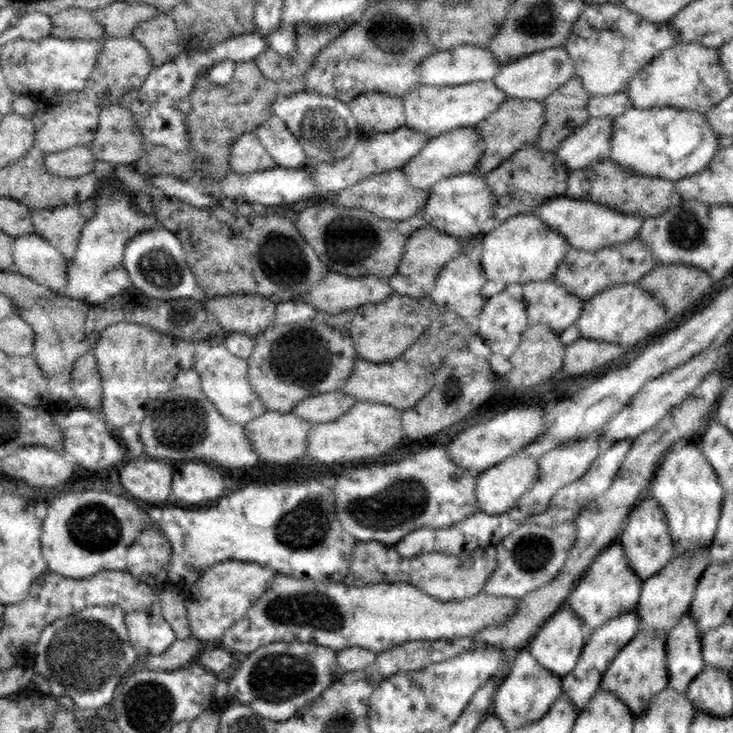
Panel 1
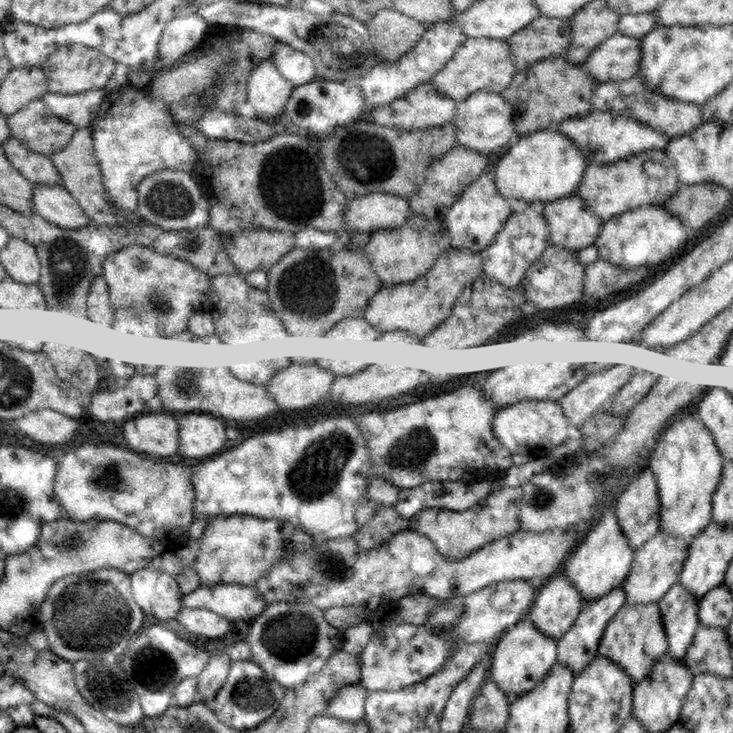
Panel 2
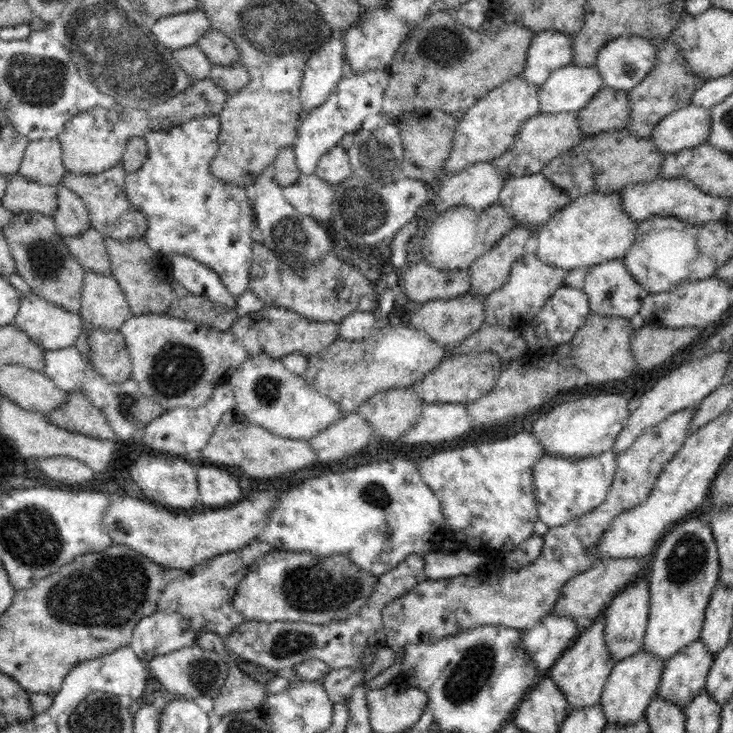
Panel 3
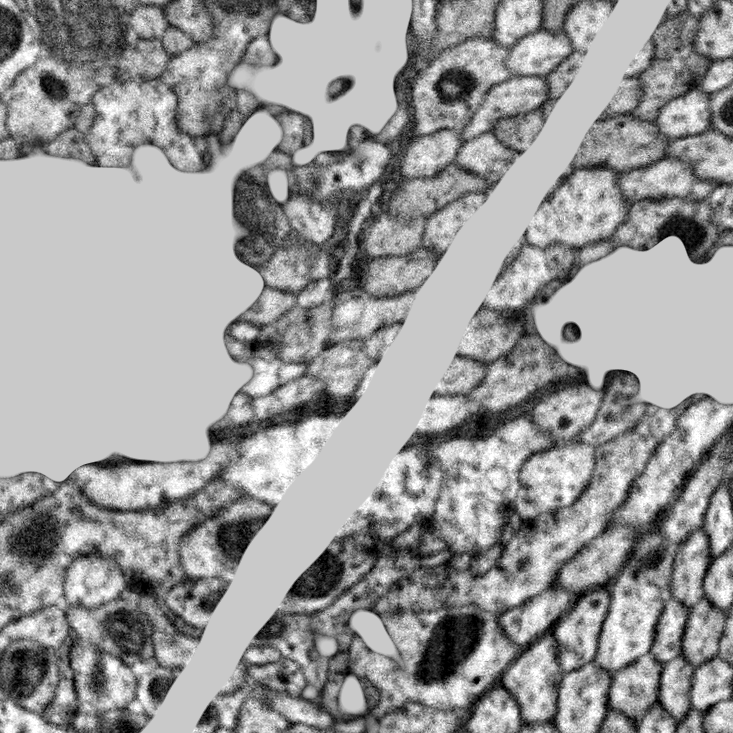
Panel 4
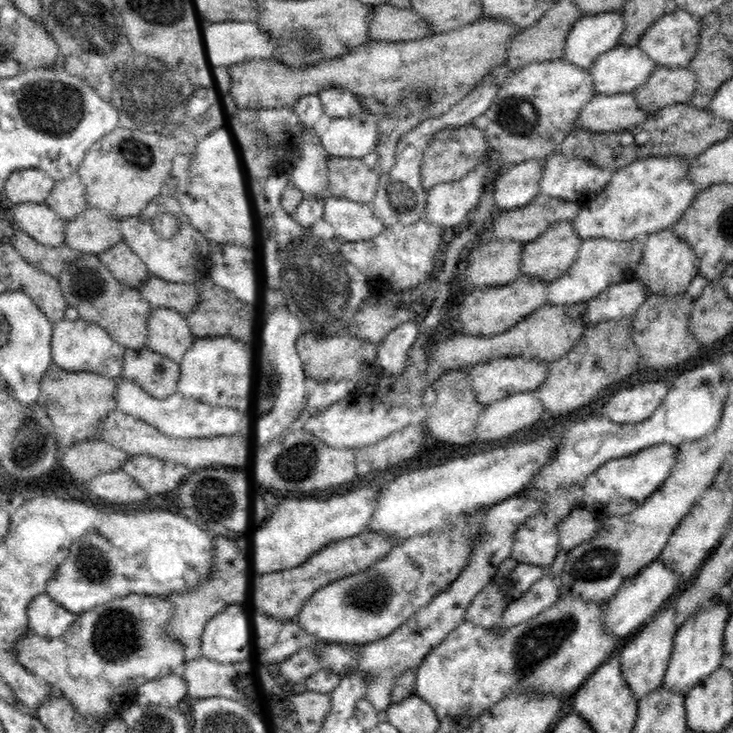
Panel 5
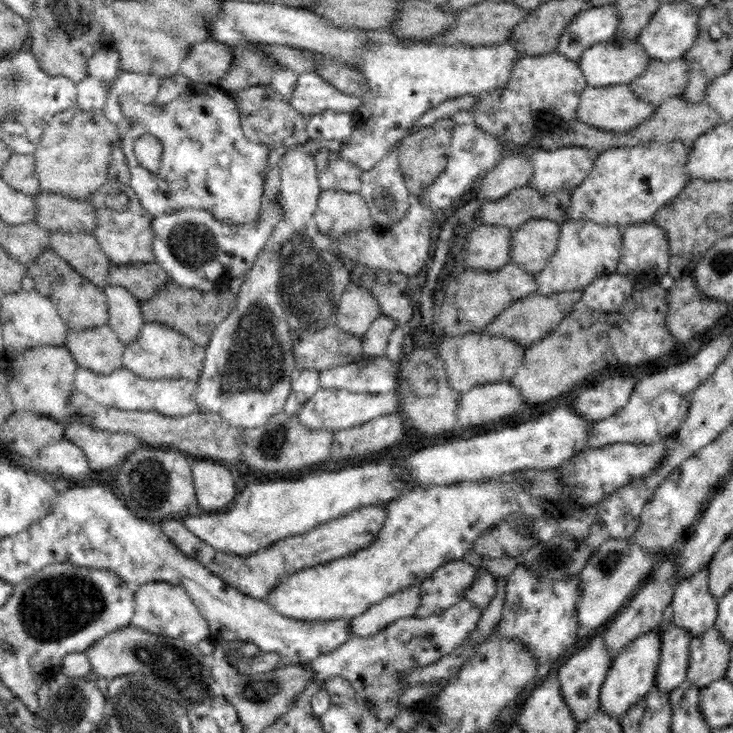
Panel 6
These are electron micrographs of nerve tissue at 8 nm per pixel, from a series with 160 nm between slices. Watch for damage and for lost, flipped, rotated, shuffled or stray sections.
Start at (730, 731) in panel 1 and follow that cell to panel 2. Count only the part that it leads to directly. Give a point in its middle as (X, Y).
(716, 709)

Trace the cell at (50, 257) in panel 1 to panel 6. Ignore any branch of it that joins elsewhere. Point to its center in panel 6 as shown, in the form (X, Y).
(124, 319)

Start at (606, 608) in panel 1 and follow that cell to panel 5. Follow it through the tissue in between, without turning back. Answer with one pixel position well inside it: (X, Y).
(604, 701)

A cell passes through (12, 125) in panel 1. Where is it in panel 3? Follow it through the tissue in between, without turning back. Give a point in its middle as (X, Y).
(43, 163)

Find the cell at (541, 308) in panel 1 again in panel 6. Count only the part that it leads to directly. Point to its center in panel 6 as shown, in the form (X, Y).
(645, 257)

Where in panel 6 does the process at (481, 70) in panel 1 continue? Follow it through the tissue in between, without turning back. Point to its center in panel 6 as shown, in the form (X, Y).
(596, 25)

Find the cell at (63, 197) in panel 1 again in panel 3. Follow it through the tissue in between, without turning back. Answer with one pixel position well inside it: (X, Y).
(72, 217)

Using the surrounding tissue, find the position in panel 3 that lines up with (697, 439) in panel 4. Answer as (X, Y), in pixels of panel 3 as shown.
(724, 442)

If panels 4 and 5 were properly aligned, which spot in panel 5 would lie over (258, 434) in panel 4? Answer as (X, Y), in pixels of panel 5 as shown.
(361, 492)

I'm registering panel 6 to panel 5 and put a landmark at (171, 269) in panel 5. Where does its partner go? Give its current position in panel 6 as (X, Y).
(122, 246)

